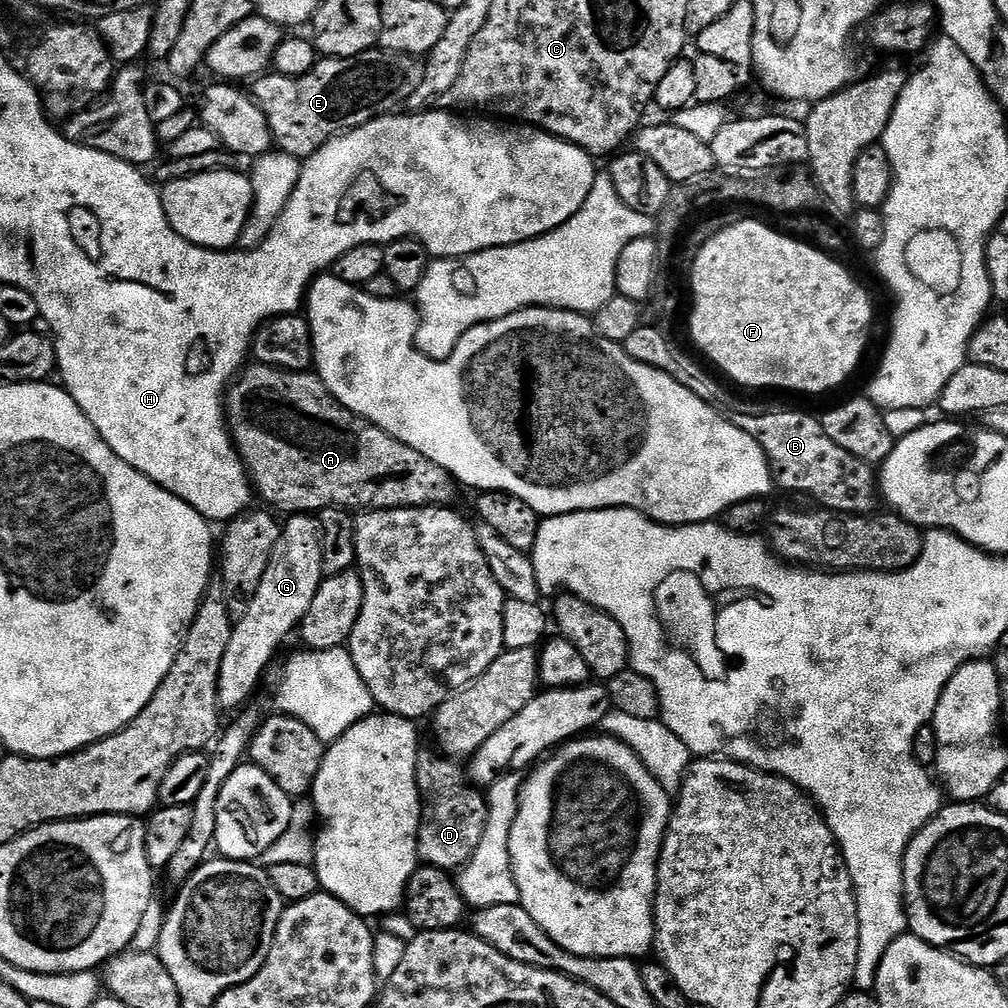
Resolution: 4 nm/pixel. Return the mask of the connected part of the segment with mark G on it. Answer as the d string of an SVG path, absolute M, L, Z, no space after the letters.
M308 514L289 515L283 521L274 554L270 554L266 574L248 601L243 616L235 621L230 646L226 646L218 682L221 709L240 710L247 705L244 703L255 694L276 651L287 642L288 635L291 632L293 635L303 624L306 610L310 610L310 602L314 602L325 575L324 542L319 523Z

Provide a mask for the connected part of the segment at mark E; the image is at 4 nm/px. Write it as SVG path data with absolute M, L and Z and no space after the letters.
M373 50L370 52L364 52L363 55L357 56L354 59L334 59L327 57L317 61L314 70L306 76L299 76L298 78L290 78L289 76L283 76L280 73L272 72L259 77L250 88L251 95L254 97L257 104L266 114L268 119L268 125L272 131L272 138L275 147L279 151L285 152L287 156L294 156L297 158L307 158L315 154L319 148L328 140L331 140L334 136L343 136L346 132L353 132L356 128L360 128L364 124L369 124L372 120L377 120L379 116L393 115L397 113L406 103L410 101L410 98L414 94L416 88L421 86L424 76L424 64L415 57L402 56L397 53L389 53L382 50Z

